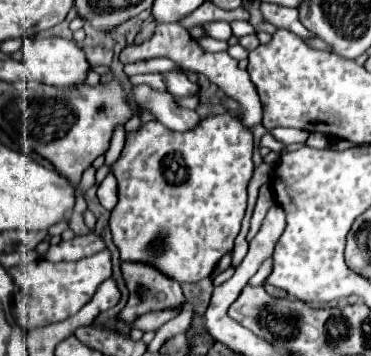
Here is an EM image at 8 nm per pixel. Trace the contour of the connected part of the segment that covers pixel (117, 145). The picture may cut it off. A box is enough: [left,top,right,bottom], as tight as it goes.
[105,125,125,165]

